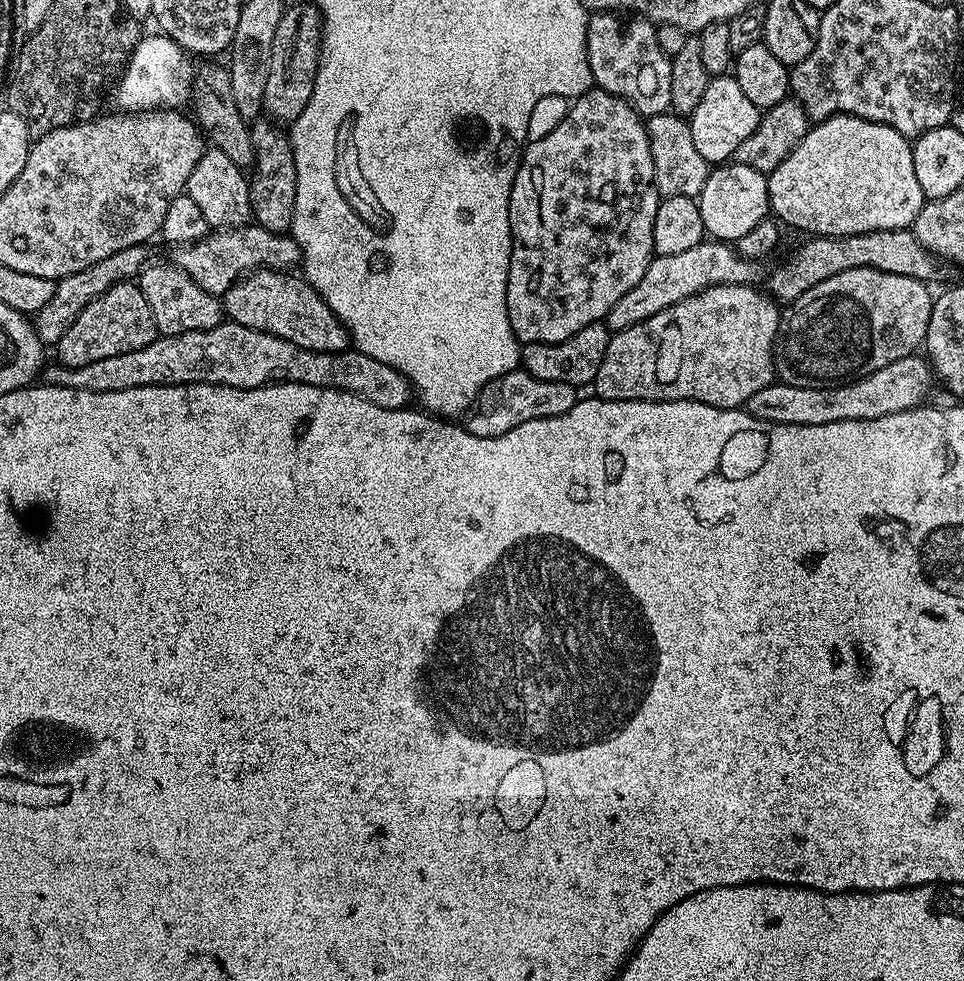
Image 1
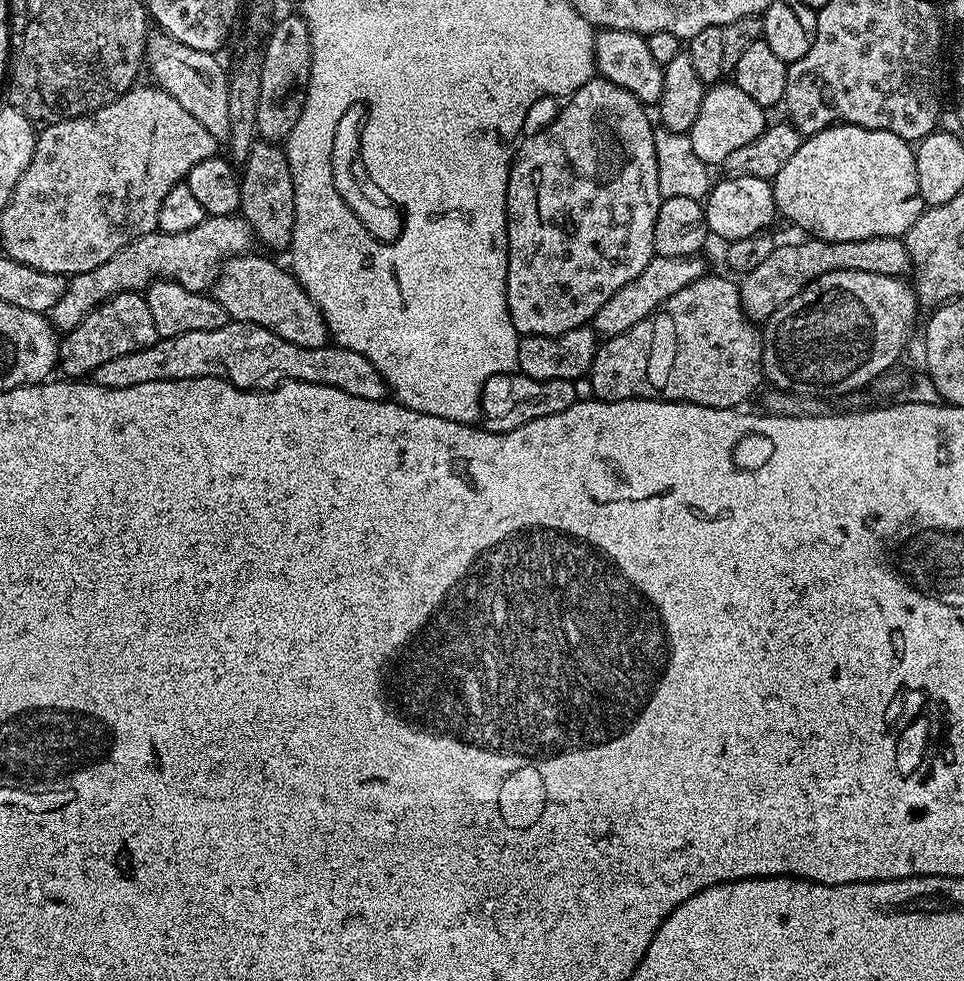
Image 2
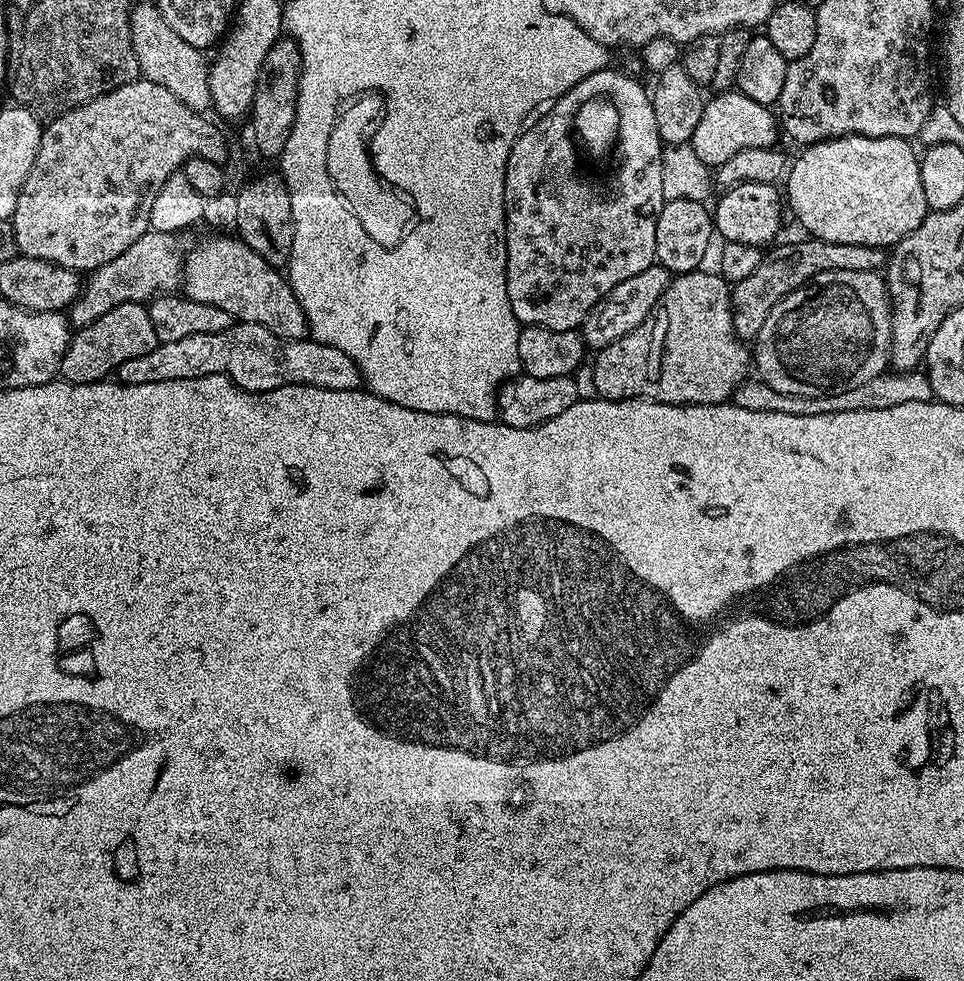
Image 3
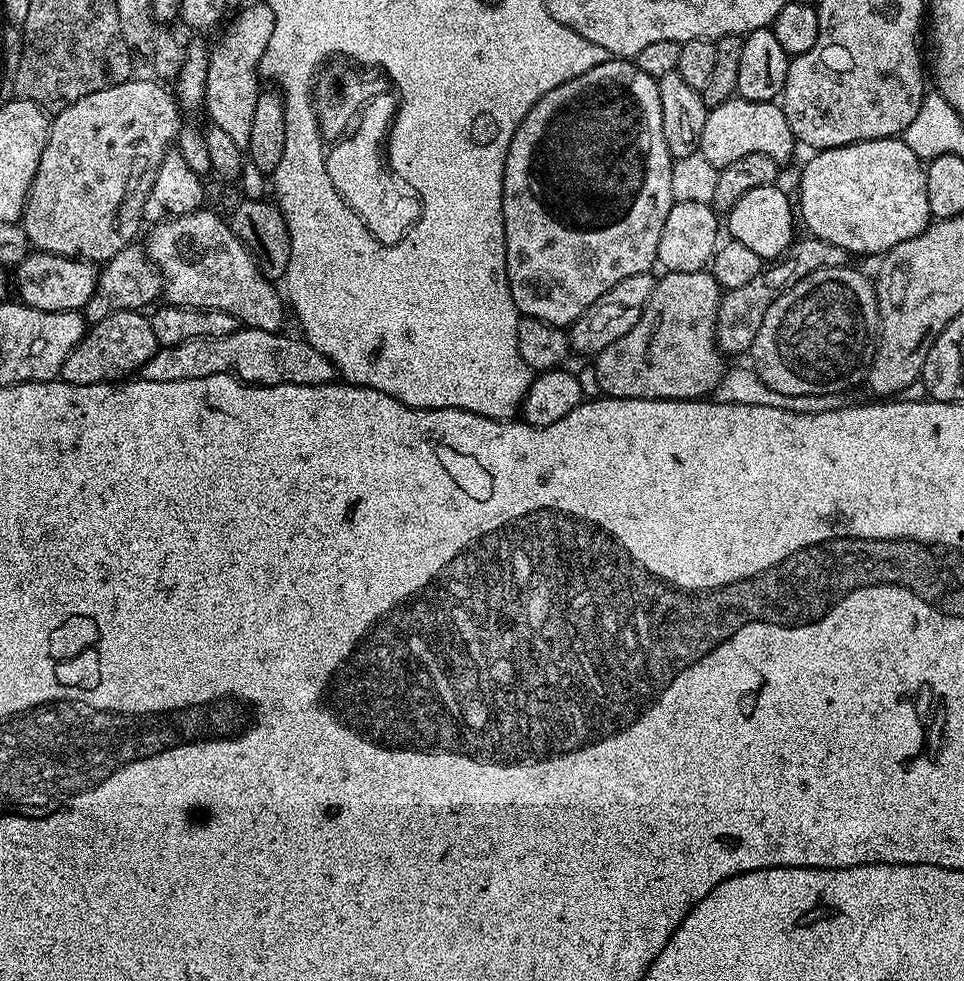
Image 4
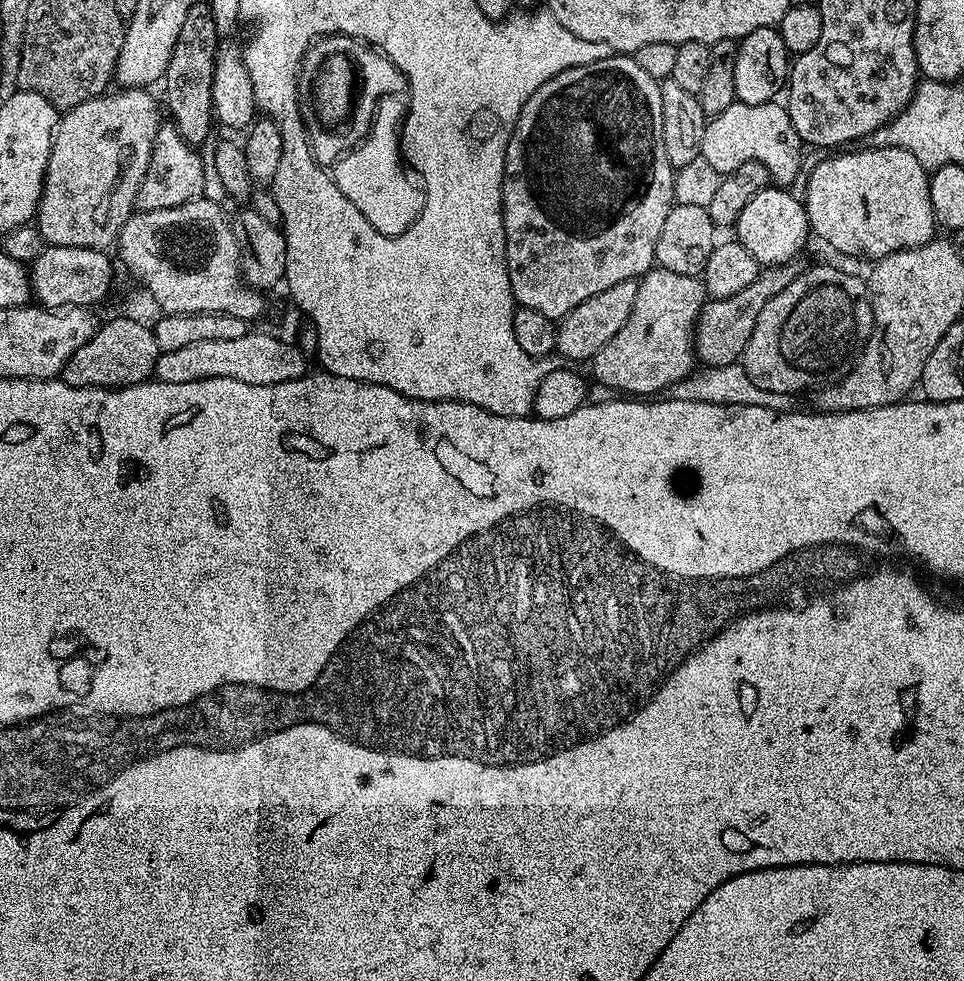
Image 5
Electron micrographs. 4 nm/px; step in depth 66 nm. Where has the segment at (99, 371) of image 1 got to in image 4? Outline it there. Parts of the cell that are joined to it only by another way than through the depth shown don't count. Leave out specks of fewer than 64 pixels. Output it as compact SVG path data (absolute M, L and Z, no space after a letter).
M241 327L234 334L226 334L222 338L202 338L187 340L178 346L169 348L157 347L154 358L146 362L142 369L143 379L150 382L182 382L186 378L206 378L214 374L227 372L237 380L249 386L266 384L331 384L337 379L336 367L326 358L326 354L318 354L314 346L310 346L303 338L295 340L292 336L284 336L280 332L267 332L257 328Z

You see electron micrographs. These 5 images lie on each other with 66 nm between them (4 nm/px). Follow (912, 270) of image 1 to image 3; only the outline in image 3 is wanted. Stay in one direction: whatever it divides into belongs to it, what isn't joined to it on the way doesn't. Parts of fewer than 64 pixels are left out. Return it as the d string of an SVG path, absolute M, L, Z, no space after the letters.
M803 238L797 244L784 244L764 252L764 261L754 274L732 284L732 321L737 336L745 342L755 341L758 330L766 322L770 310L807 280L830 270L858 270L859 272L880 272L886 264L886 252L882 248L854 246L850 242L826 242L815 238Z

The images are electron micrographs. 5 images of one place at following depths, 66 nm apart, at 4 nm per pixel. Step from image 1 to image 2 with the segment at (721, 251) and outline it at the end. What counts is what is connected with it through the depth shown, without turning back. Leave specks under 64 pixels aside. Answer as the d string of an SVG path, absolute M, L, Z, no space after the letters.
M699 255L653 256L646 266L646 270L642 270L642 274L638 274L638 278L634 278L634 282L622 286L622 290L618 290L618 294L614 294L610 298L610 302L605 302L602 310L598 310L598 314L590 321L592 331L596 333L597 337L607 338L630 330L630 326L638 326L638 322L646 319L655 308L660 308L662 302L666 302L666 298L674 298L674 294L678 294L678 290L690 286L690 282L705 275L706 268L700 259Z

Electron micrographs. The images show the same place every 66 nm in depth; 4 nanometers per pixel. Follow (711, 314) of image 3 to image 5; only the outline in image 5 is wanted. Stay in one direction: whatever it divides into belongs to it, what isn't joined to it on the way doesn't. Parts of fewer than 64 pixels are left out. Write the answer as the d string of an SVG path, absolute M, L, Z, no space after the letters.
M653 266L638 281L638 298L634 298L634 310L630 310L626 326L592 357L591 379L616 394L652 398L663 393L663 388L671 389L679 380L693 375L698 364L694 347L696 319L705 303L700 276L674 274L674 270Z

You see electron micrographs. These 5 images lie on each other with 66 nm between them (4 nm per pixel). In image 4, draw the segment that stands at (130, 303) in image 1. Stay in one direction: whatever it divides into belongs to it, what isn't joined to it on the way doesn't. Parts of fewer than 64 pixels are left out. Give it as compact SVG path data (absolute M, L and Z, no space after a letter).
M140 310L119 312L110 314L110 318L102 318L102 322L91 325L78 342L78 346L70 350L66 362L62 362L59 379L74 386L94 386L120 382L139 373L144 364L150 362L150 358L154 358L158 347L152 321L144 315L145 313Z

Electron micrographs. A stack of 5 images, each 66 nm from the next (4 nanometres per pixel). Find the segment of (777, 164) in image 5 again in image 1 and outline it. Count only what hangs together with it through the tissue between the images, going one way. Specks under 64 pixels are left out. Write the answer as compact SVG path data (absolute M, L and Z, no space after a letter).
M735 75L711 77L706 86L706 94L702 94L702 102L692 111L690 123L694 134L694 146L698 154L706 158L710 166L719 166L735 157L738 146L760 124L762 109L754 106L750 98L746 98L742 86L738 86Z

